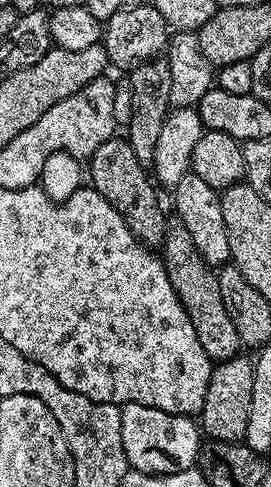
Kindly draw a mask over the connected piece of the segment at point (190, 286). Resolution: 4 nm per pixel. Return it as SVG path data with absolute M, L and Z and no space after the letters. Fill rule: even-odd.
M177 217L168 218L167 237L161 244L161 258L169 285L173 285L185 313L189 313L189 321L193 321L193 329L197 329L197 341L201 341L207 356L213 361L222 361L240 354L241 344L237 329L233 329L233 317L229 317L225 301L221 301L219 276L207 266L201 253L197 253L197 247L189 237L189 229L185 229Z

